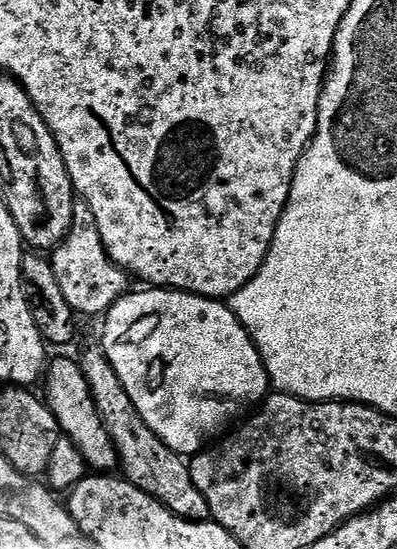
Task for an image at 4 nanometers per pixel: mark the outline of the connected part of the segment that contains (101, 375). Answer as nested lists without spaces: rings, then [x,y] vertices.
[[[102,346],[89,348],[83,359],[78,360],[78,365],[97,405],[97,413],[111,434],[111,440],[119,454],[122,478],[161,501],[161,505],[165,505],[165,509],[177,517],[192,519],[194,523],[208,522],[211,519],[209,501],[205,501],[205,497],[201,497],[201,489],[193,485],[188,460],[169,449],[169,445],[165,445],[165,441],[161,441],[161,437],[157,437],[157,433],[145,425],[141,413],[137,413],[137,405],[133,405],[129,393],[125,393],[125,385],[121,385],[121,377],[117,377]]]

